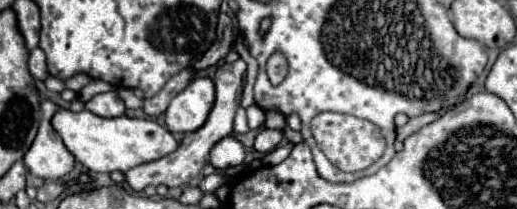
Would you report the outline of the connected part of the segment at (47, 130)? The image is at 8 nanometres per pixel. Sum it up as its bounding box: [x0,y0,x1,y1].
[23,99,75,181]

